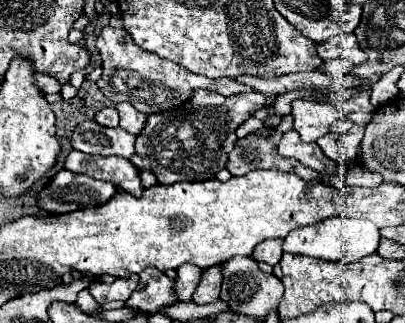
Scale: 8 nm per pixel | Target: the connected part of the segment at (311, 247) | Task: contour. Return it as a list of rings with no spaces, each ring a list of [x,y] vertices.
[[[335,216],[315,225],[299,227],[297,231],[291,231],[283,239],[283,253],[305,255],[305,257],[337,261],[337,263],[355,263],[367,255],[373,255],[379,247],[379,239],[381,239],[379,229],[374,223],[368,220]]]

